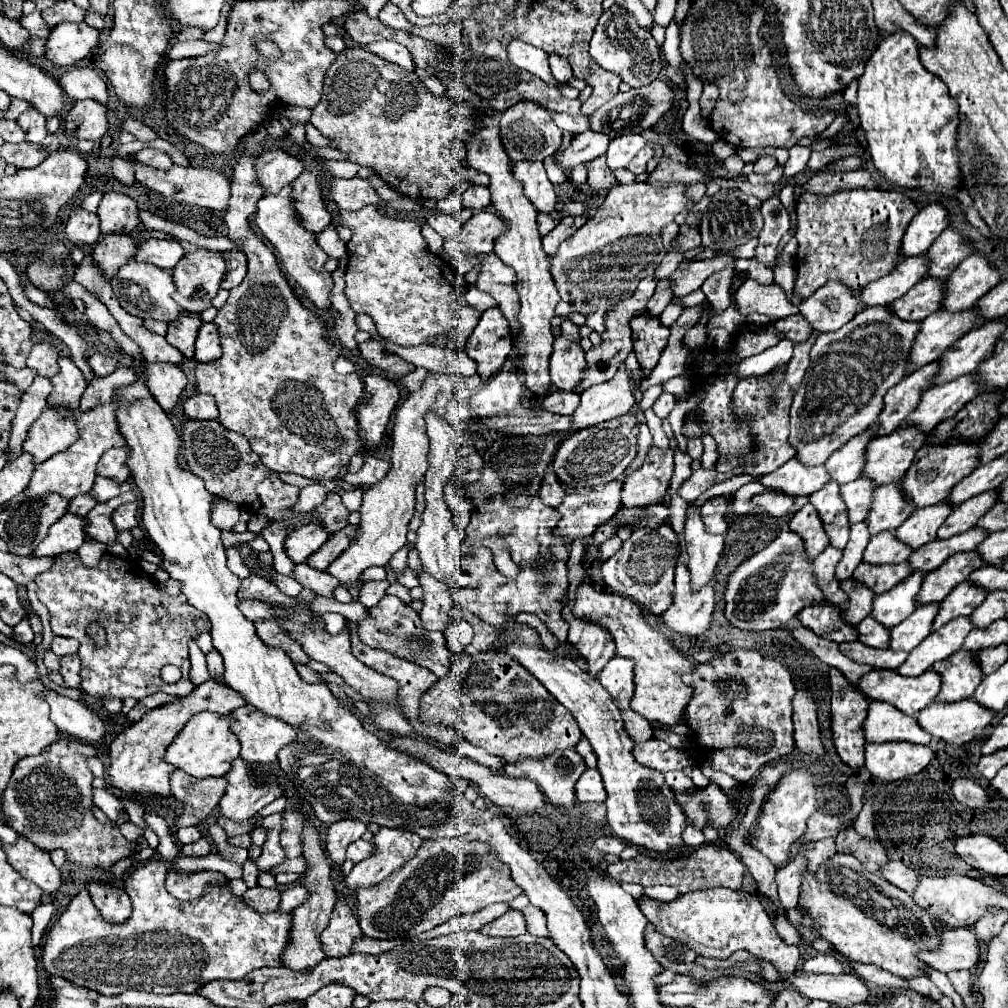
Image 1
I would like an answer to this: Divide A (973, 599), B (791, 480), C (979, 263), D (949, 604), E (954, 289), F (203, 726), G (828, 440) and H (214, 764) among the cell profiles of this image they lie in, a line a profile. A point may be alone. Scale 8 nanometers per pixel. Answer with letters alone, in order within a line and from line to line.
A D
B
C E
F H
G

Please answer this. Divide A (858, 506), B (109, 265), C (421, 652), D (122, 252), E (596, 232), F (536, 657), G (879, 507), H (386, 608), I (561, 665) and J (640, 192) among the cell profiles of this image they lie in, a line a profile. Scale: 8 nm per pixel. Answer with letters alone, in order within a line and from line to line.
A
B D
C H
E J
F I
G

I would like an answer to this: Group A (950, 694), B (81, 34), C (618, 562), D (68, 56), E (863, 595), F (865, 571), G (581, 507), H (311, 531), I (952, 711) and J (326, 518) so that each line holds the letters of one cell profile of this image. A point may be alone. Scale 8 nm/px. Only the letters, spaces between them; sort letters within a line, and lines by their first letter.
A
B D
C
E
F
G
H
I
J

